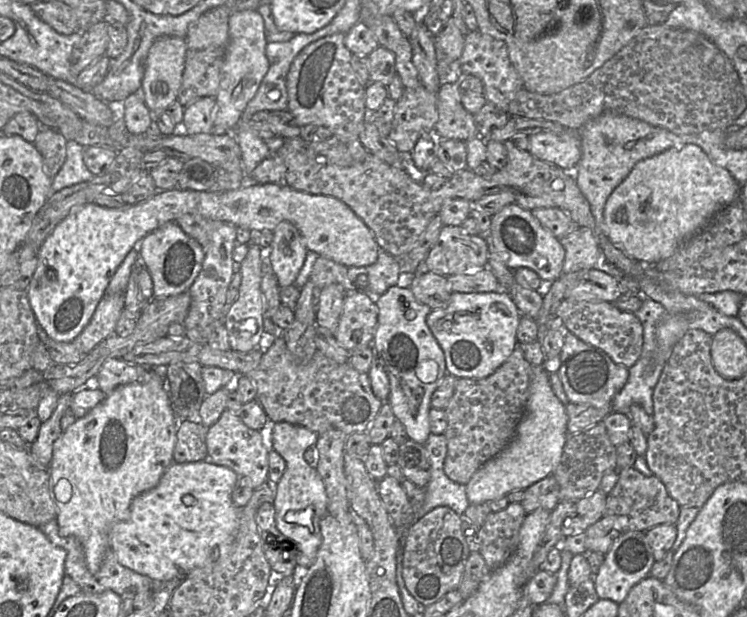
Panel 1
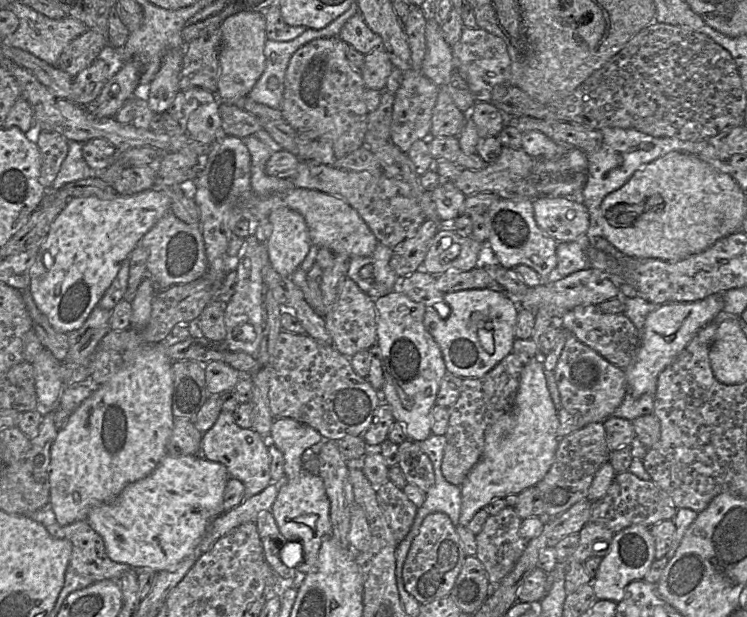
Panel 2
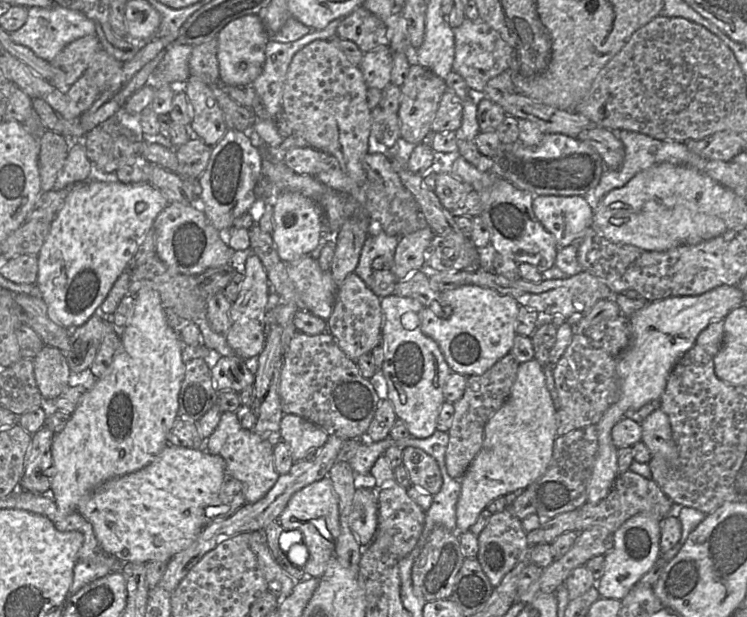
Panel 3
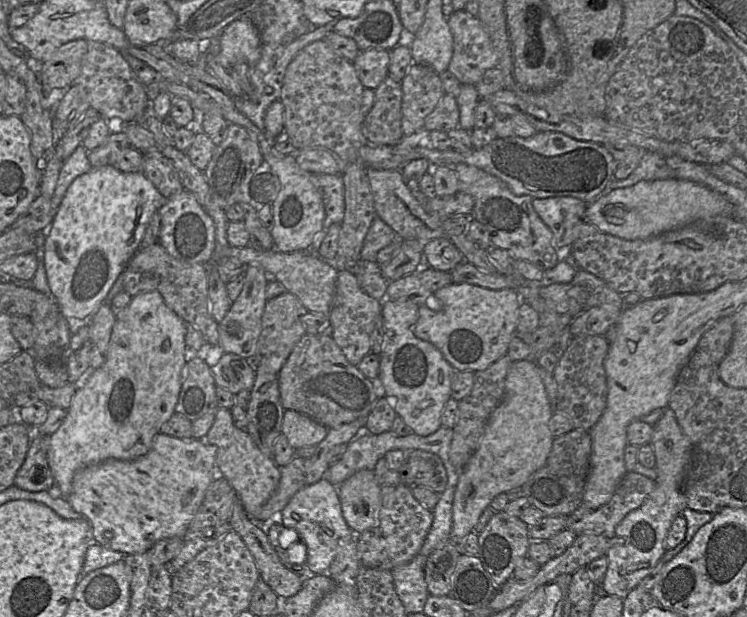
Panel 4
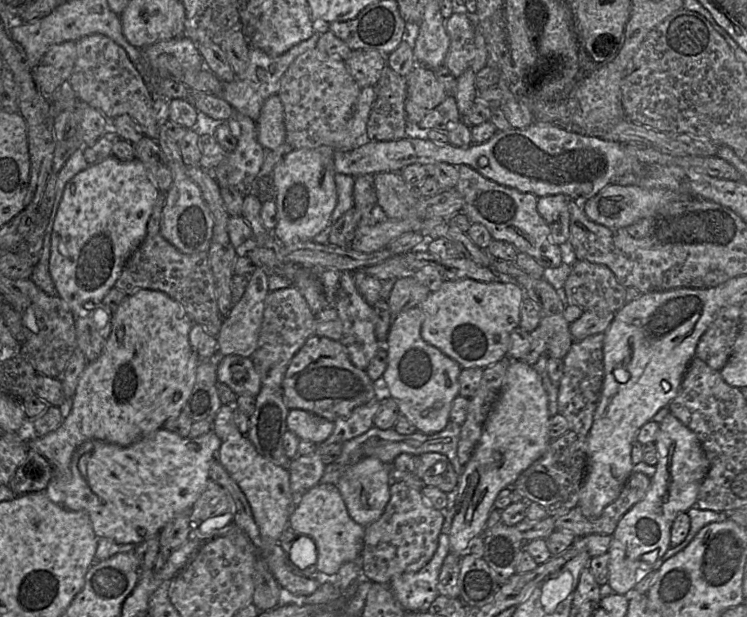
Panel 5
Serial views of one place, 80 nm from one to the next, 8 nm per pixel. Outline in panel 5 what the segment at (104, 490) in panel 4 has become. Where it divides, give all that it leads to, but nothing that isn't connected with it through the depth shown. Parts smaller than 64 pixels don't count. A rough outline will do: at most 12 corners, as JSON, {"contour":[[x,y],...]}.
{"contour":[[89,440],[53,469],[98,538],[138,545],[191,510],[221,440]]}

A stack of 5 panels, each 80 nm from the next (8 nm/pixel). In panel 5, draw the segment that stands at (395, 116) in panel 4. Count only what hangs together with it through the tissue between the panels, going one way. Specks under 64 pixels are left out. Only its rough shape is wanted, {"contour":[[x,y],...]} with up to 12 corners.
{"contour":[[385,65],[368,141],[405,138],[406,77]]}

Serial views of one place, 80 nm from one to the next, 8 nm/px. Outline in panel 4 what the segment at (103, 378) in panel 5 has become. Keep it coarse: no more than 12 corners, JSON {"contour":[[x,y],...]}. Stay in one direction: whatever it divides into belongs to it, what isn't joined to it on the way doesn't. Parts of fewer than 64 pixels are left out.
{"contour":[[157,290],[49,437],[54,484],[149,452],[185,380],[185,321]]}

